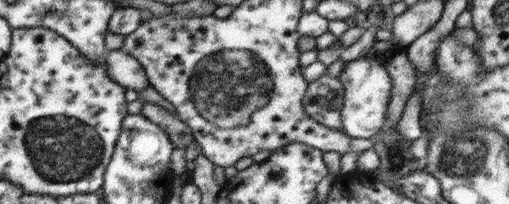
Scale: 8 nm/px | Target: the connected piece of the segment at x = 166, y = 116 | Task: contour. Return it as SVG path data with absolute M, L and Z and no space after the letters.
M143 101L141 115L149 121L157 124L167 135L174 145L174 148L184 148L193 142L190 129L178 118L177 115L165 110L157 104Z

